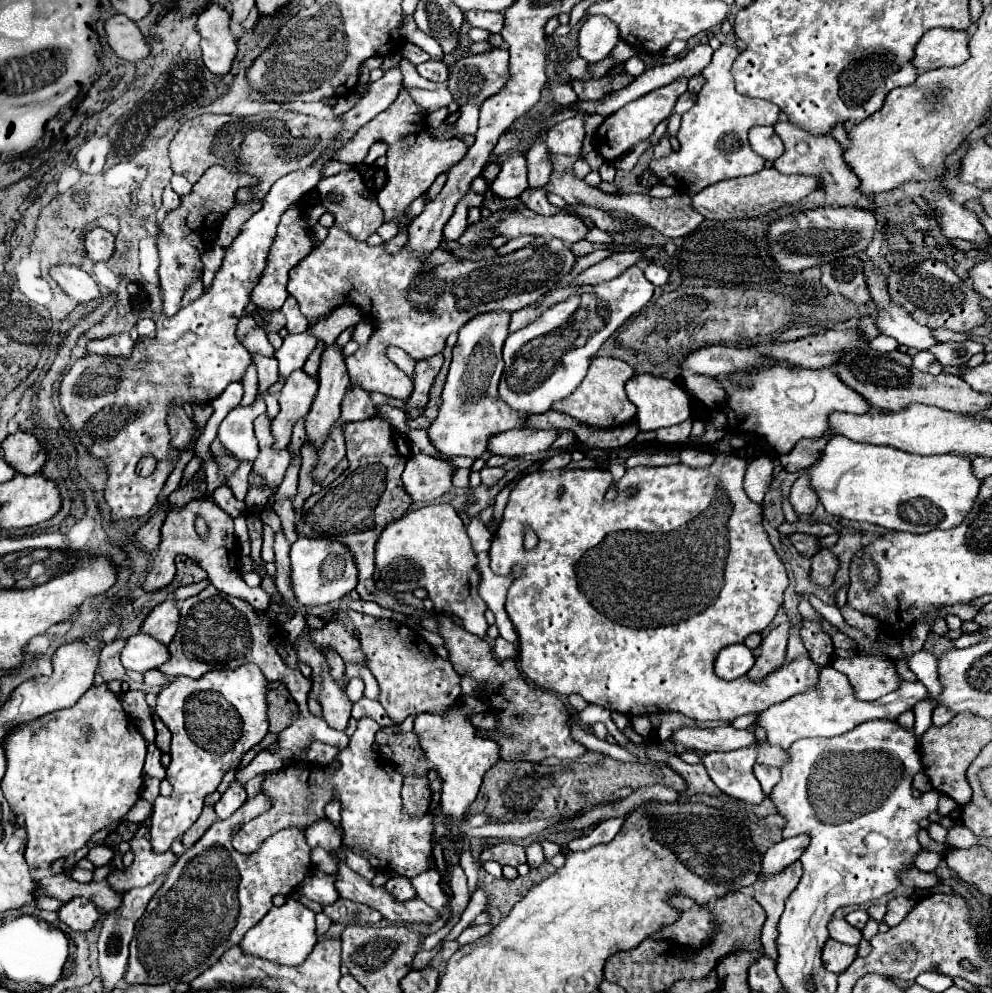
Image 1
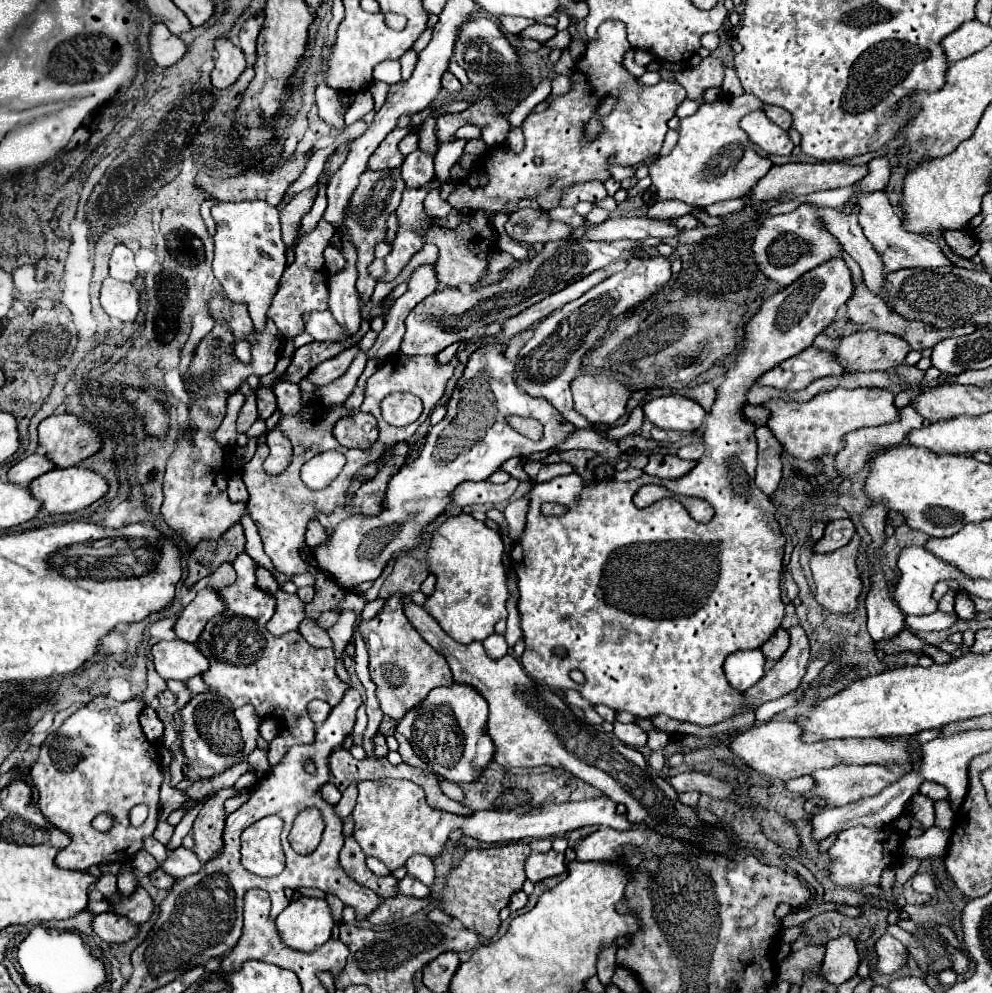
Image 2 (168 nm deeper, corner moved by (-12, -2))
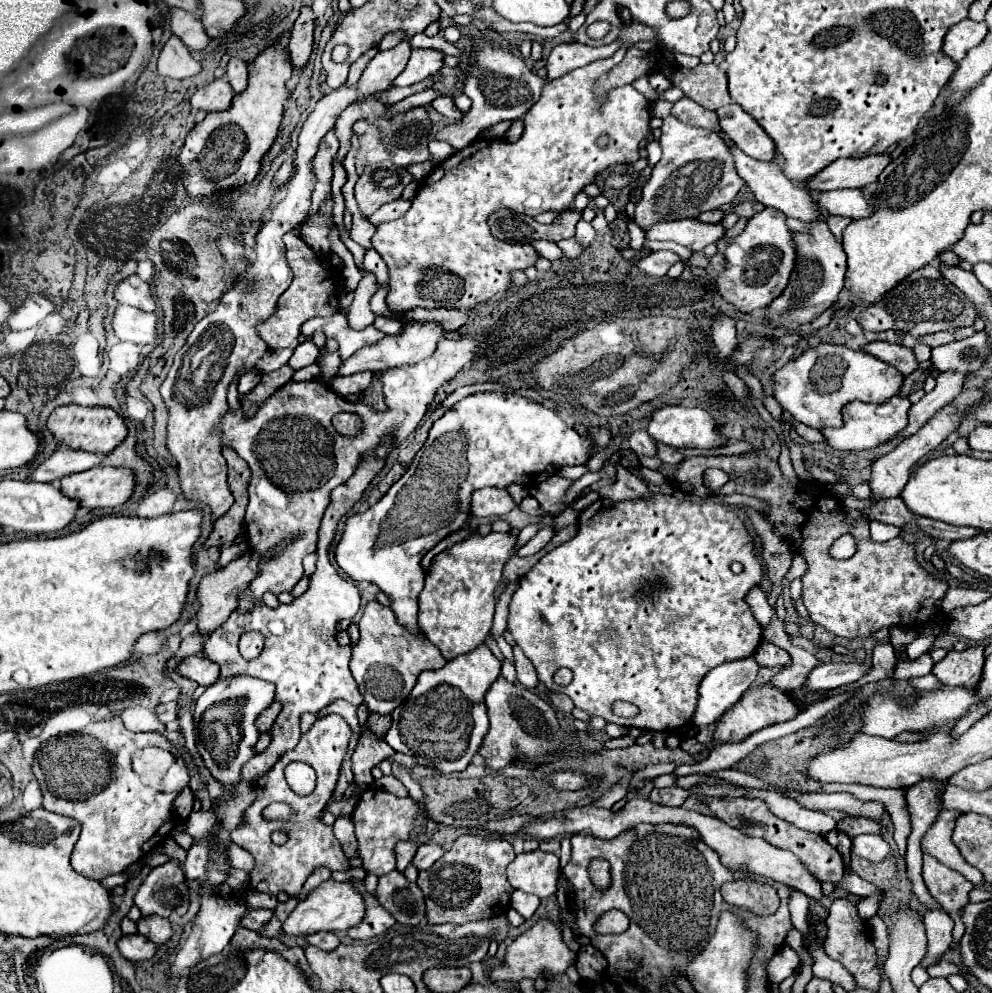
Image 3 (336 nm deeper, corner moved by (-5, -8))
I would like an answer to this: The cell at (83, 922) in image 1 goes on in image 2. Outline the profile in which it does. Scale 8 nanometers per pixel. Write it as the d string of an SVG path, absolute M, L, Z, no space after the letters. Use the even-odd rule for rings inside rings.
M103 912L103 914L93 916L91 928L101 940L105 940L109 944L127 942L137 932L137 926L133 926L125 916L115 914L115 912Z

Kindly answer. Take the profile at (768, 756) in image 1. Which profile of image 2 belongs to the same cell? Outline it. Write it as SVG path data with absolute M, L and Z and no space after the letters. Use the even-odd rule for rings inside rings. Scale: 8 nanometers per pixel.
M771 720L763 726L755 726L747 732L741 732L729 744L731 752L741 758L747 766L755 768L759 774L777 778L777 780L791 780L805 774L811 774L823 766L835 766L839 762L849 764L885 764L885 762L903 762L911 764L907 754L907 740L881 740L881 738L863 738L863 740L821 740L815 744L805 744L799 740L801 728L793 722L785 720Z

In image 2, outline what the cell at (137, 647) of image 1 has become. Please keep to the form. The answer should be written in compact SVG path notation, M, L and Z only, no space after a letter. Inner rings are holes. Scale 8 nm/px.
M161 640L151 648L155 670L161 678L187 680L207 670L207 658L199 654L195 644L183 640Z

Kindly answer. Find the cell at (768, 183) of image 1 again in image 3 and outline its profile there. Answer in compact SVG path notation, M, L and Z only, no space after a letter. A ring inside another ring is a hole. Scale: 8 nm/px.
M876 154L864 158L838 158L826 166L808 184L814 192L838 190L838 188L862 188L878 180L882 170L890 164L890 154Z

